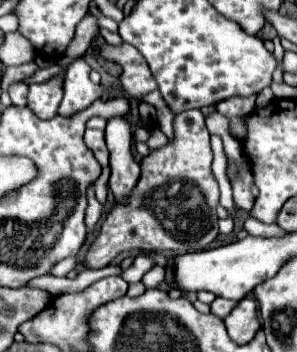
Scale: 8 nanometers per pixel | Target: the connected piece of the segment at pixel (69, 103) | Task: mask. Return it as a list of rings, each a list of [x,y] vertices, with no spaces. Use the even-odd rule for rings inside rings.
[[[76,60],[68,72],[66,72],[66,80],[64,80],[64,98],[58,109],[60,116],[74,116],[81,110],[86,110],[90,104],[94,104],[96,100],[104,98],[106,88],[100,84],[94,84],[88,74],[90,74],[90,66],[86,64],[86,60]]]

